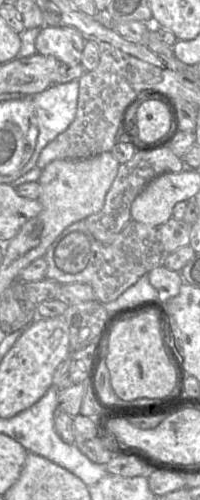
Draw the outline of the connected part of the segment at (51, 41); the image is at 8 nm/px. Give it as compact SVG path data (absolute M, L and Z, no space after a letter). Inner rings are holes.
M44 25L37 38L36 50L44 56L53 56L61 63L81 63L85 39L75 29Z

